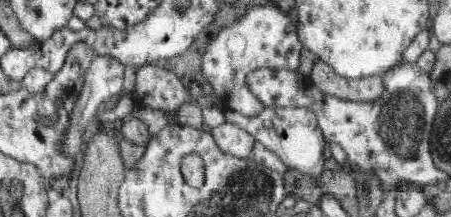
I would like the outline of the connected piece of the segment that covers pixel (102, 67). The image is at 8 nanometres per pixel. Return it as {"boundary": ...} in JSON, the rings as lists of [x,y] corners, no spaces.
{"boundary":[[[97,54],[92,58],[90,65],[85,73],[85,81],[80,91],[78,102],[76,103],[71,125],[67,128],[67,137],[63,140],[63,153],[66,156],[75,156],[81,151],[83,143],[82,137],[85,137],[87,132],[93,129],[95,117],[100,111],[104,103],[119,98],[125,91],[123,87],[125,76],[125,65],[118,58],[113,58],[108,54]]]}

